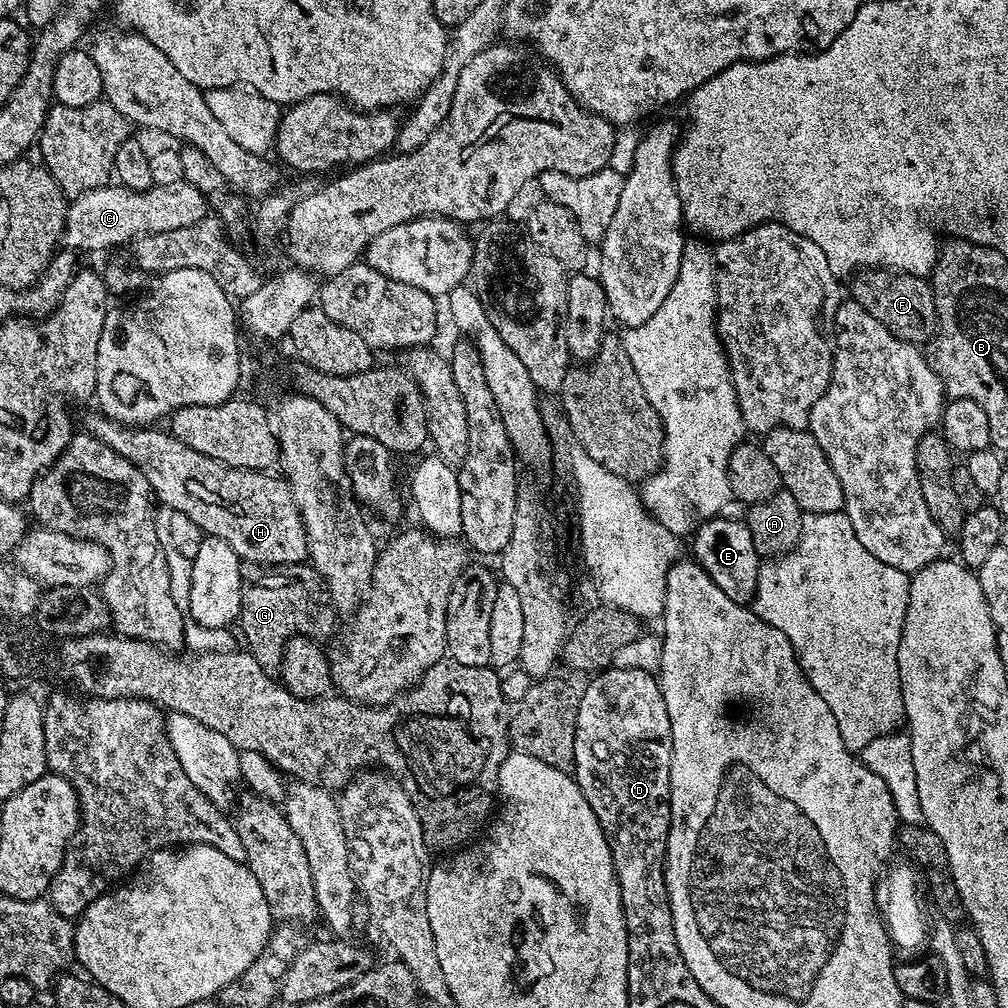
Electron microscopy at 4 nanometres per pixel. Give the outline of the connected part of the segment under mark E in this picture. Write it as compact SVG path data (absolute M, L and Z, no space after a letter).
M721 514L713 519L705 520L691 537L691 555L697 564L710 574L710 578L734 602L745 606L751 605L756 599L758 574L762 557L754 550L754 538L750 538L750 530L743 519L727 520Z

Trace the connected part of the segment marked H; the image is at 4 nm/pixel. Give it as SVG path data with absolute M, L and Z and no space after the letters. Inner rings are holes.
M93 410L84 420L83 431L98 442L110 446L110 450L122 454L134 466L138 466L138 470L146 474L146 482L150 482L155 499L161 505L164 503L168 510L188 516L190 522L196 523L204 536L222 538L230 546L230 550L240 556L241 561L300 566L309 559L304 517L295 504L287 479L279 475L268 476L272 474L254 468L229 468L227 464L214 458L206 458L206 454L198 454L198 450L190 450L190 446L178 442L178 438L174 438L167 431L159 432L158 429L156 426L144 426L133 430L129 425L111 420L103 412Z

